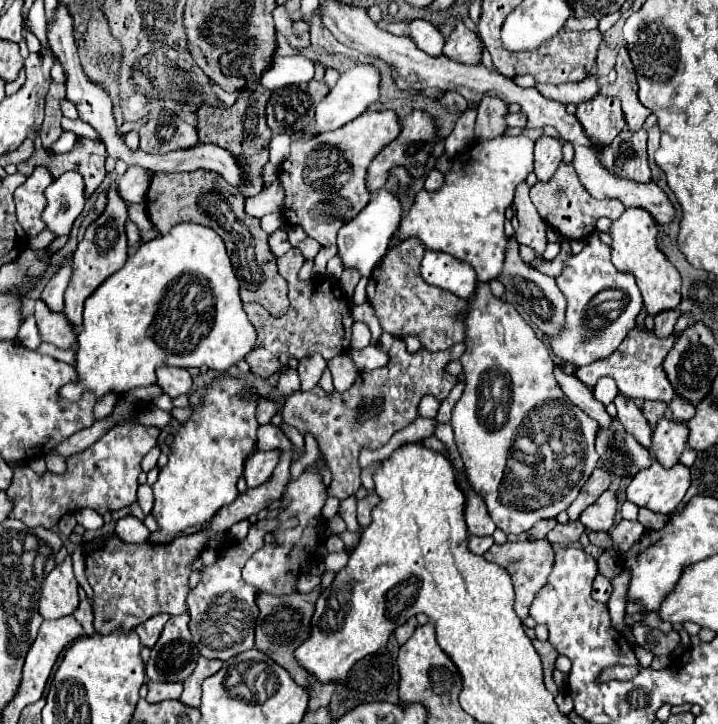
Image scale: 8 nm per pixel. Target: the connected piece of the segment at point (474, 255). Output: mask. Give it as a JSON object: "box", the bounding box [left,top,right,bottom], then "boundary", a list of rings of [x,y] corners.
{"box":[399,135,533,281],"boundary":[[[525,135],[519,137],[495,137],[491,141],[477,141],[471,149],[465,153],[459,153],[453,157],[453,167],[445,175],[445,185],[439,191],[421,191],[415,195],[415,203],[409,211],[409,215],[401,221],[399,237],[417,237],[423,241],[427,249],[445,251],[461,261],[467,261],[479,281],[491,281],[497,277],[505,263],[505,249],[509,245],[509,239],[505,235],[505,211],[512,205],[515,189],[533,169],[533,141]]]}

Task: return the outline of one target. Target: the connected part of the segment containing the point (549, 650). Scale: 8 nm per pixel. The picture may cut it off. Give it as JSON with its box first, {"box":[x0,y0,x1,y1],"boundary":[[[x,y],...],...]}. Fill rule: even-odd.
{"box":[533,641,559,693],"boundary":[[[533,641],[539,657],[541,657],[541,663],[543,663],[543,673],[545,673],[545,685],[547,689],[551,689],[551,693],[559,693],[555,681],[553,681],[553,671],[555,671],[555,659],[557,659],[557,651],[549,645],[549,643],[537,643]]]}

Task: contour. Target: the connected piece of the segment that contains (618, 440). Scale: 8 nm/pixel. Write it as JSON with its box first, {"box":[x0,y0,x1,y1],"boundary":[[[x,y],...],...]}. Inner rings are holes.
{"box":[597,419,653,477],"boundary":[[[617,419],[613,421],[613,429],[599,429],[597,453],[601,453],[601,465],[621,477],[633,477],[653,463],[651,453],[629,437]]]}

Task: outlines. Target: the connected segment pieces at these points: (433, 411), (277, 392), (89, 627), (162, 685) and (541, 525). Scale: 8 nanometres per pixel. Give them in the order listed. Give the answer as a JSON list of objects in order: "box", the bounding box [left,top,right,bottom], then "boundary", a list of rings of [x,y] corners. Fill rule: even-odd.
[{"box":[417,395,439,419],"boundary":[[[425,395],[425,397],[421,399],[419,407],[417,407],[419,417],[429,417],[429,419],[433,419],[433,417],[437,415],[437,409],[439,409],[437,399],[435,399],[435,397],[429,397],[429,395]]]},{"box":[270,366,301,399],"boundary":[[[288,366],[282,370],[277,387],[270,395],[270,399],[286,398],[287,396],[292,395],[295,391],[301,389],[297,370]]]},{"box":[73,599,95,635],"boundary":[[[83,599],[73,615],[77,617],[77,621],[81,621],[81,625],[83,625],[87,635],[95,635],[95,629],[93,629],[93,611],[91,611],[91,601],[89,599]]]},{"box":[147,681,183,703],"boundary":[[[147,681],[147,685],[149,685],[149,693],[147,693],[147,701],[149,701],[149,703],[173,699],[173,697],[181,697],[181,693],[183,693],[183,683]]]},{"box":[509,519,557,542],"boundary":[[[543,519],[543,521],[539,521],[537,525],[533,525],[533,529],[529,529],[529,531],[521,535],[509,534],[509,542],[516,542],[519,541],[519,539],[543,539],[543,537],[547,537],[547,533],[549,533],[555,525],[557,525],[555,519]]]}]

